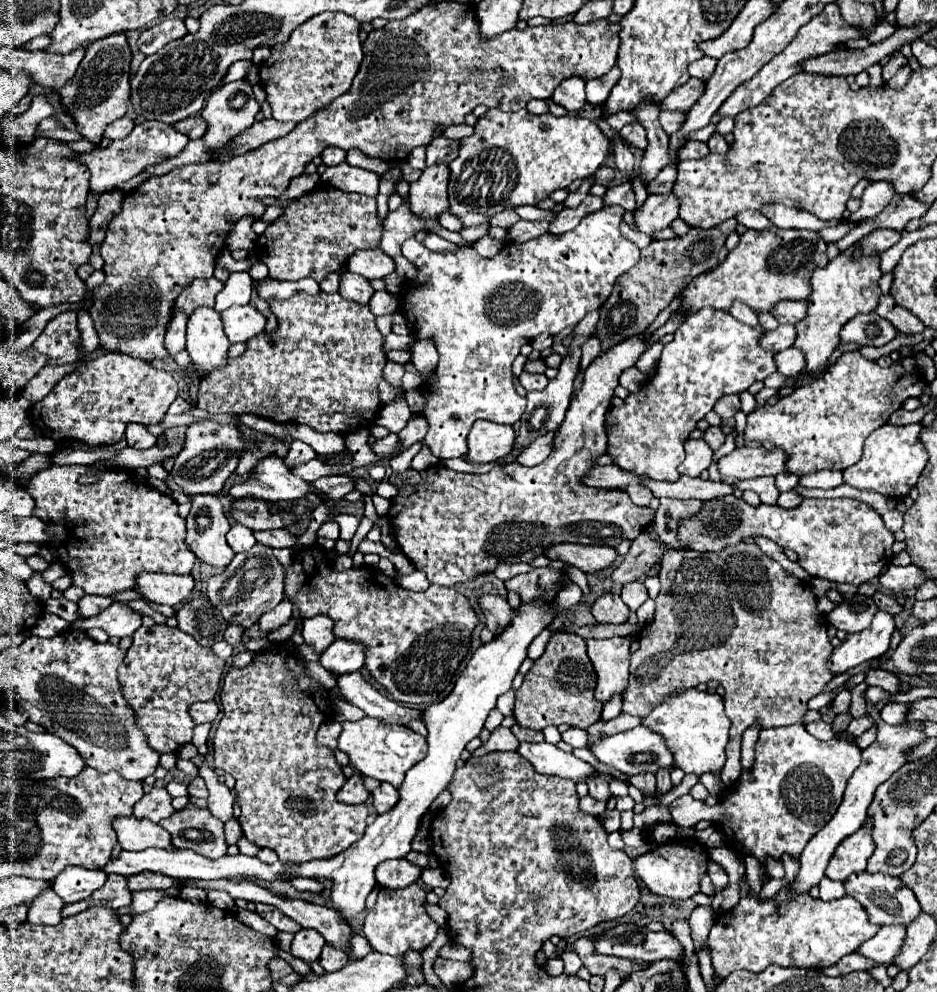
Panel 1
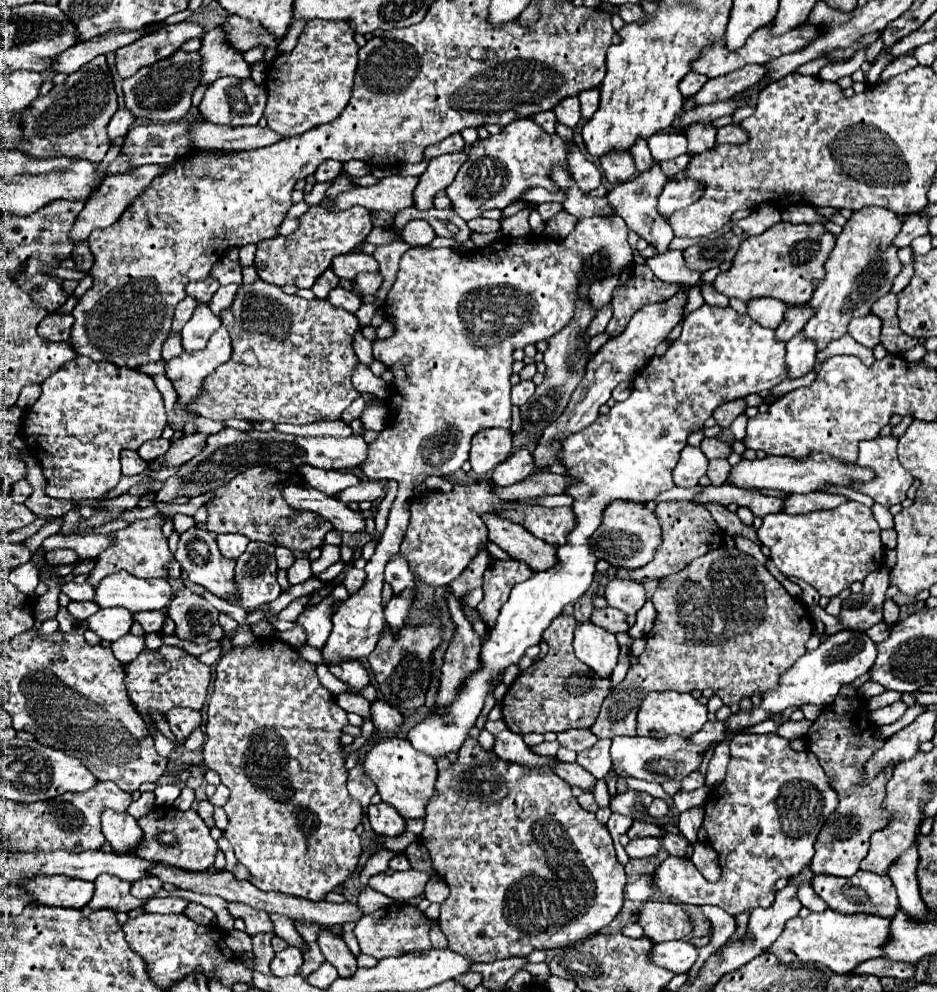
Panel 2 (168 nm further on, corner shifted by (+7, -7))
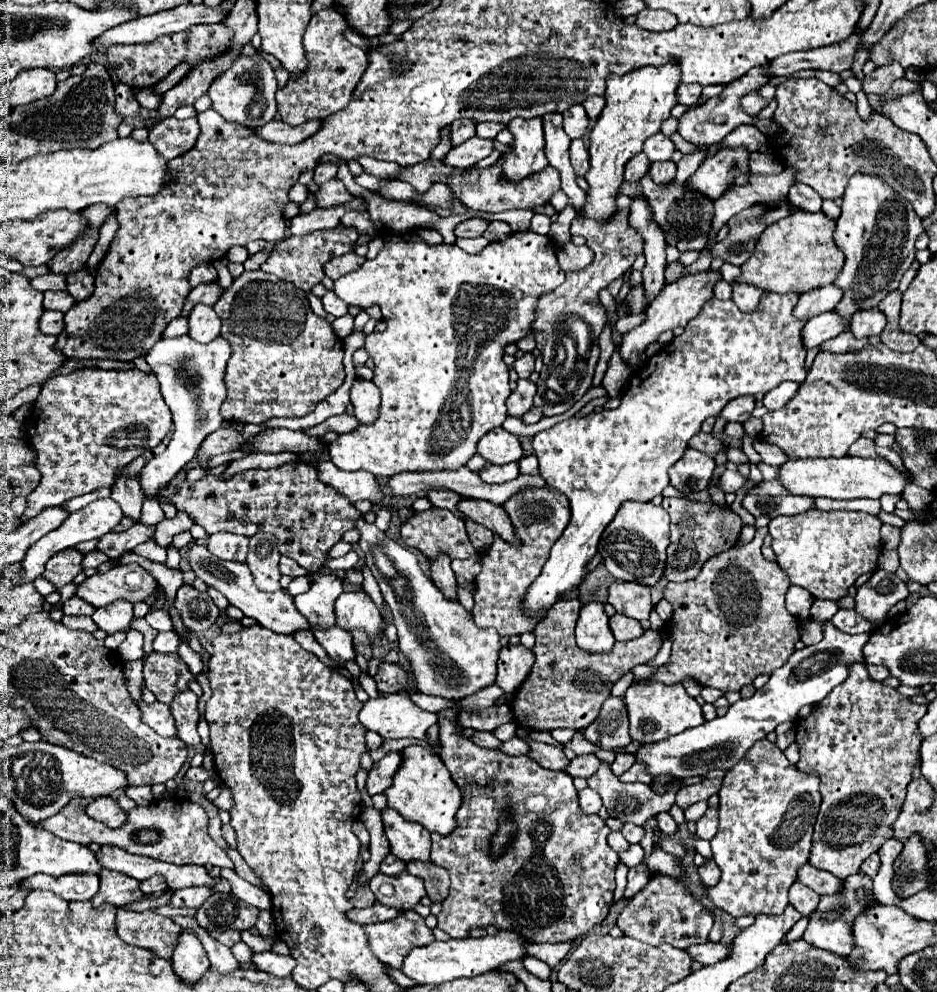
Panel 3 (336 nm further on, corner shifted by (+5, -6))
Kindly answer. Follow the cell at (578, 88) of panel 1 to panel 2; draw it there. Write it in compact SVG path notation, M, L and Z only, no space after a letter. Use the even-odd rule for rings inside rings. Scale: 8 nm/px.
M578 97L562 99L554 107L554 113L556 113L560 123L564 123L566 127L574 127L580 121L580 101L578 101Z

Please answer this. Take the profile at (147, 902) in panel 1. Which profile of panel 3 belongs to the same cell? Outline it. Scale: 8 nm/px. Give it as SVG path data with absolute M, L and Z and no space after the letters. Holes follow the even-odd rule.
M192 886L192 888L182 888L176 890L172 896L172 906L180 908L180 906L188 906L188 908L200 908L210 896L214 894L212 888L208 886Z

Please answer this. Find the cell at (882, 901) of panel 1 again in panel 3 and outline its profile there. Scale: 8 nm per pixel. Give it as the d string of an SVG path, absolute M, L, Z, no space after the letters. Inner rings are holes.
M804 864L798 868L798 880L818 894L834 894L834 890L838 890L838 886L842 886L840 878L836 878L834 874L830 874L826 870L818 870L810 864Z

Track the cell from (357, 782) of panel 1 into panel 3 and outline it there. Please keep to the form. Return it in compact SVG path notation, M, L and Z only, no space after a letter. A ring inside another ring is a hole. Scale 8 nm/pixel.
M388 752L380 762L376 762L372 772L368 774L368 780L366 780L368 794L370 796L382 794L386 790L386 786L392 784L392 776L400 768L400 764L402 764L400 752Z

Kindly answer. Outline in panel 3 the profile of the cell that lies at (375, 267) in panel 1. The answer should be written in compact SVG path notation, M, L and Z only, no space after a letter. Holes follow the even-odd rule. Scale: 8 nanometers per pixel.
M348 252L346 256L340 256L340 258L332 258L330 262L324 264L324 274L332 280L338 280L340 276L348 274L348 272L354 272L362 266L366 258L360 258L356 252Z

